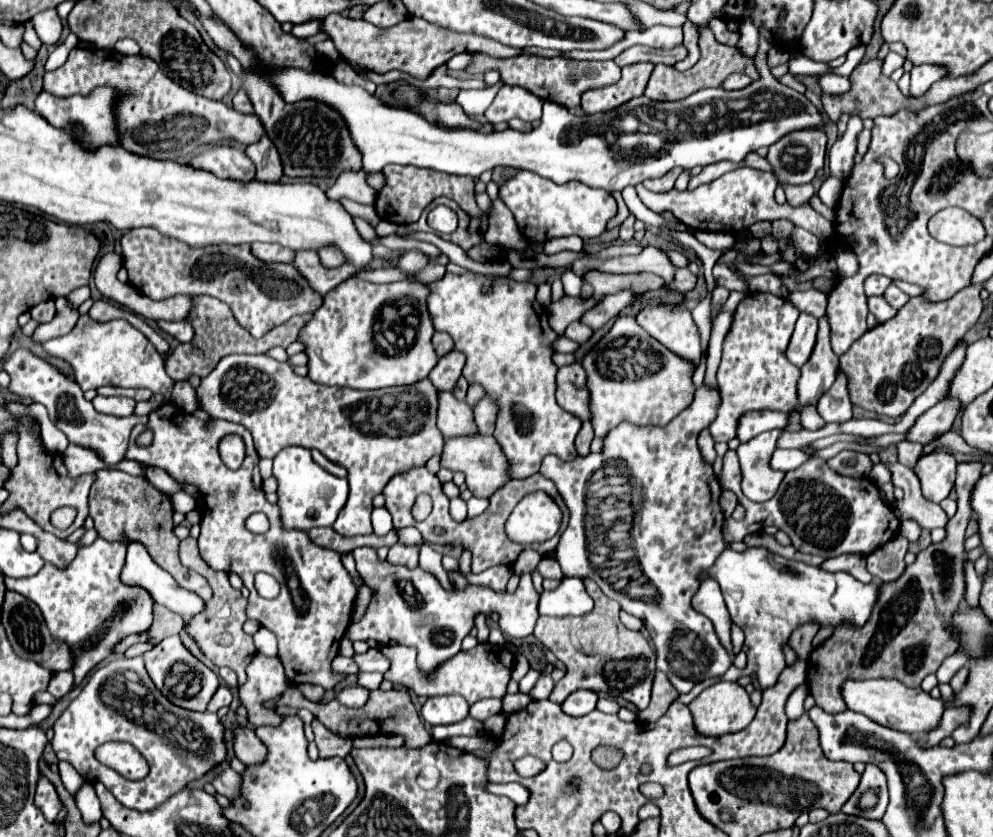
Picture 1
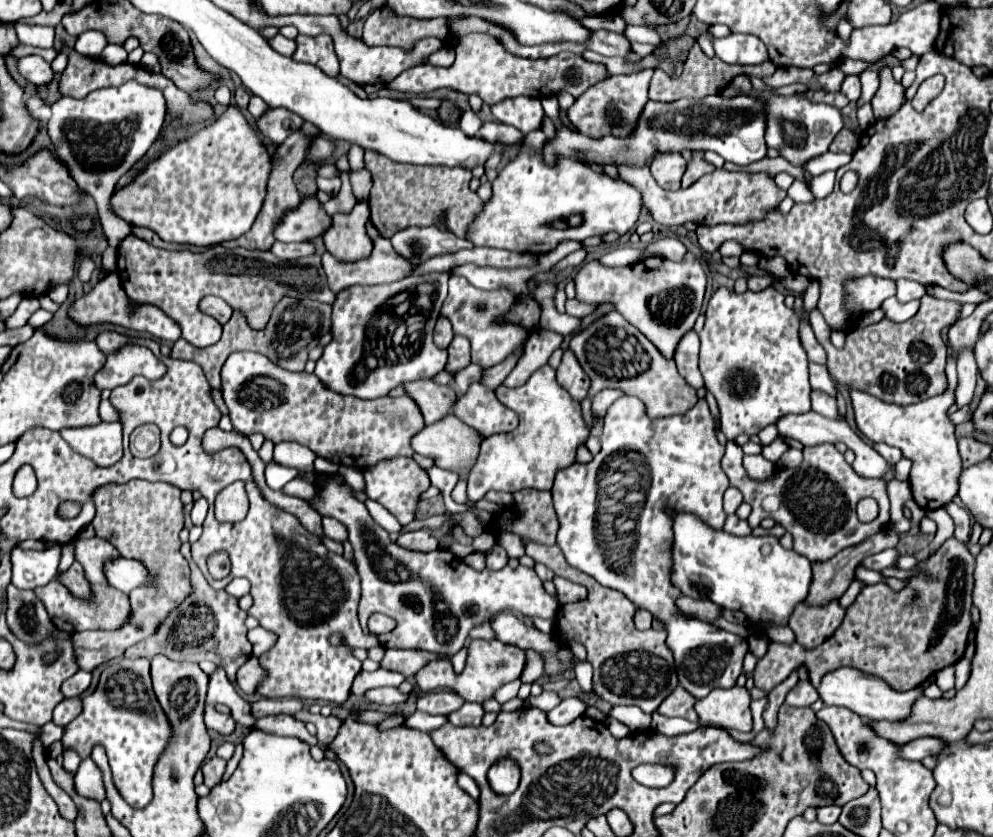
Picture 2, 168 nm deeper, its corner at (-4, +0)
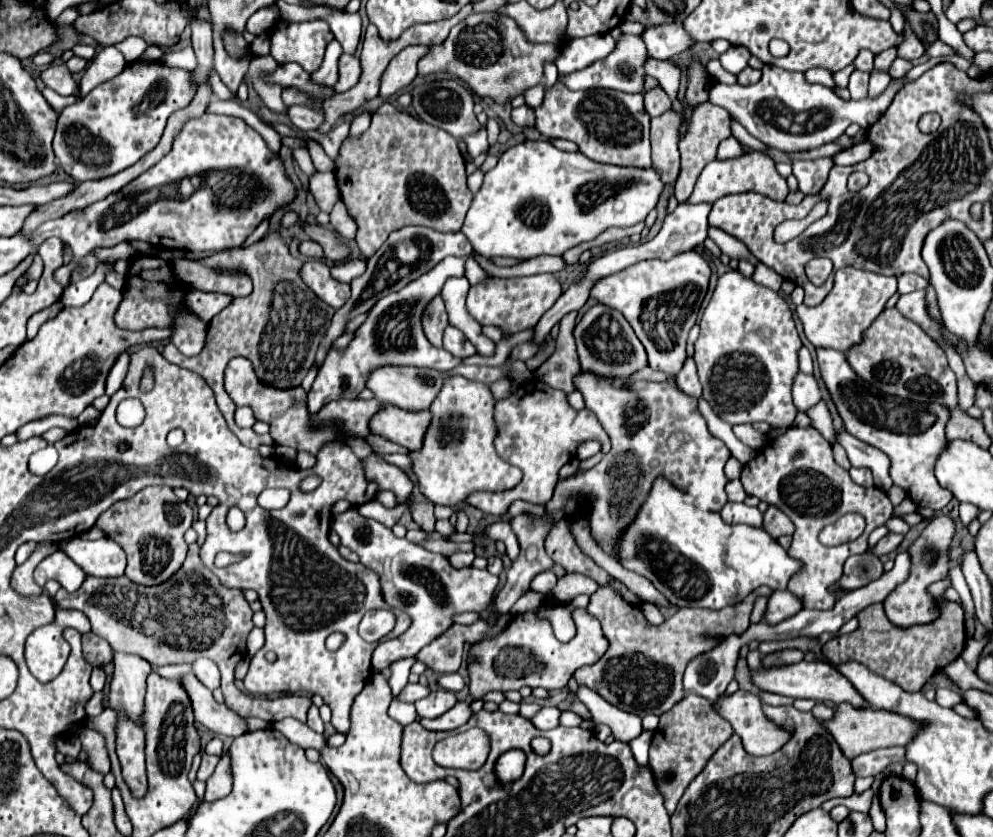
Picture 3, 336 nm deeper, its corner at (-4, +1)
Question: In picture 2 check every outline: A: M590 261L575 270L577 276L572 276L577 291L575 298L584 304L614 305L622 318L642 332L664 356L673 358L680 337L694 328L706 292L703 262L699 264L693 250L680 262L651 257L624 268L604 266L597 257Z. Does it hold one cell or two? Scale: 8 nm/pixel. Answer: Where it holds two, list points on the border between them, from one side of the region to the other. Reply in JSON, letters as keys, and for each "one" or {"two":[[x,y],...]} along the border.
{"A":"one"}

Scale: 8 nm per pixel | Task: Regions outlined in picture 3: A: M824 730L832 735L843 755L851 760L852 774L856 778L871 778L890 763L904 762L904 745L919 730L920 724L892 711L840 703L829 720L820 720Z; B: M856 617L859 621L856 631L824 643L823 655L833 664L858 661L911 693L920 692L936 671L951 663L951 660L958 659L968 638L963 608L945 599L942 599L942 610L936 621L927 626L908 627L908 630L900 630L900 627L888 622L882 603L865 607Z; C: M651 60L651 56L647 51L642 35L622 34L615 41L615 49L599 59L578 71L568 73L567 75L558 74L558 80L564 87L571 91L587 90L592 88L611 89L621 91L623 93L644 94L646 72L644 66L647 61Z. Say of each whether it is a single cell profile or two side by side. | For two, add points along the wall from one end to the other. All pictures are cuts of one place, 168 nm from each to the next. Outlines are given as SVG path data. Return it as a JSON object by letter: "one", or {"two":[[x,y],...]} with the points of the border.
{"A":{"two":[[903,747],[879,747],[863,752],[851,760]]},"B":"one","C":"one"}

